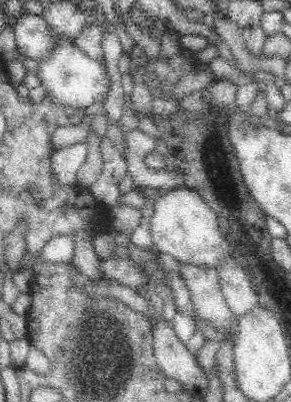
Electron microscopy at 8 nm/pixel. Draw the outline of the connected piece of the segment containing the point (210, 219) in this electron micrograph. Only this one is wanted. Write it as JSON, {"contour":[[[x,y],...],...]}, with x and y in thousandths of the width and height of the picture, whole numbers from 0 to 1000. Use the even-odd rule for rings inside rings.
{"contour":[[[646,468],[553,480],[522,520],[512,572],[546,629],[577,629],[625,654],[746,669],[759,639],[790,629],[790,607],[759,577],[742,532],[680,478]]]}

